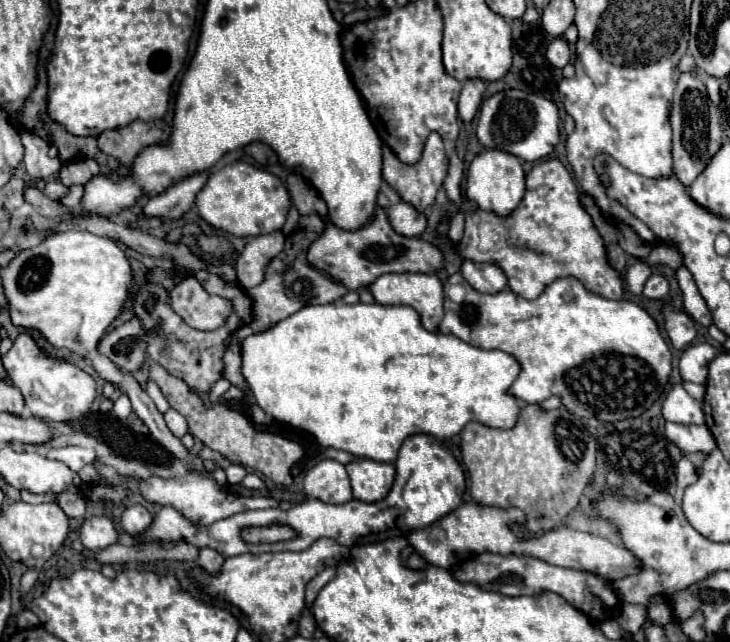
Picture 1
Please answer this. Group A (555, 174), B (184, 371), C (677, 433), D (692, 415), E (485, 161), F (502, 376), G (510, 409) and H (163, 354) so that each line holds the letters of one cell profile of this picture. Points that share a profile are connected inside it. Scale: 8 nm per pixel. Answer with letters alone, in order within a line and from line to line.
A
B H
C
D
E
F G

